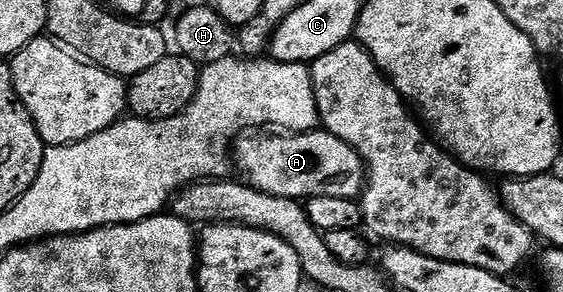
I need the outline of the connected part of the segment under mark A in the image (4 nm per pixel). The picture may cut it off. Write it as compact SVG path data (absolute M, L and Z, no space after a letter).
M316 127L311 130L310 133L291 133L288 135L283 131L275 131L272 137L251 137L255 135L240 135L235 138L233 142L233 161L243 174L241 174L242 180L253 186L254 189L259 189L263 193L269 195L281 195L282 197L293 197L296 199L306 199L309 197L350 197L352 199L358 198L363 192L363 186L365 184L365 166L361 155L353 147L349 147L349 143L345 143L341 139L337 139L337 135L324 131L322 128Z

